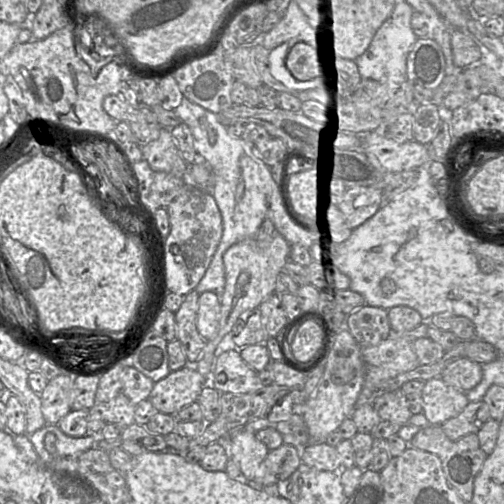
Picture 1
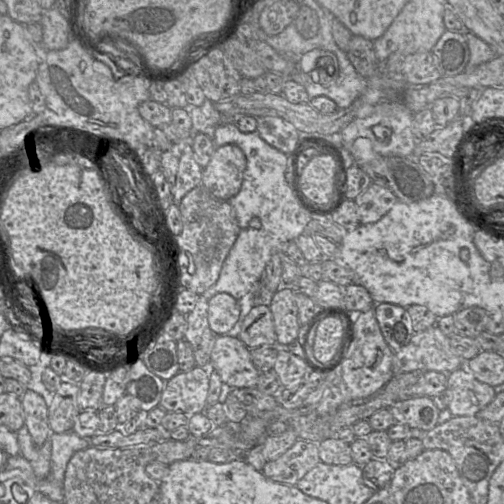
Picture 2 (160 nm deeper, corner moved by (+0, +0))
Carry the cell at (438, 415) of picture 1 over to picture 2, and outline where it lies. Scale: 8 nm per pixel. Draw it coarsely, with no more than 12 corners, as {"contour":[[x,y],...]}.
{"contour":[[464,366],[448,373],[447,410],[475,416],[497,394]]}

